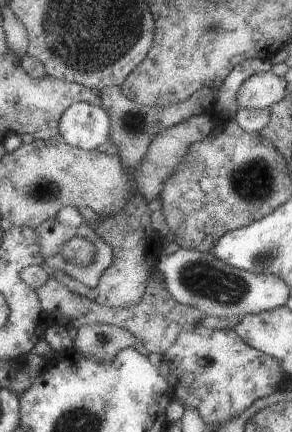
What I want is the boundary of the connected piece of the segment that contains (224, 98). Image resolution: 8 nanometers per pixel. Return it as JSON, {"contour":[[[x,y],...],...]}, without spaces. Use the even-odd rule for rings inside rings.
{"contour":[[[258,58],[246,60],[242,65],[226,78],[224,85],[219,89],[218,99],[214,101],[213,110],[219,116],[222,110],[231,110],[237,113],[240,110],[238,94],[242,84],[254,74],[269,72],[272,64],[268,60]]]}

